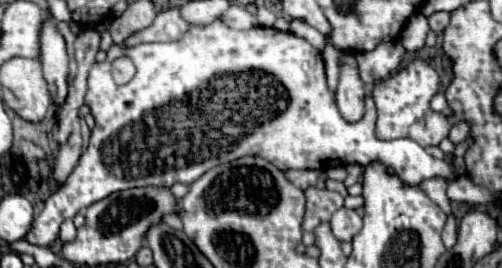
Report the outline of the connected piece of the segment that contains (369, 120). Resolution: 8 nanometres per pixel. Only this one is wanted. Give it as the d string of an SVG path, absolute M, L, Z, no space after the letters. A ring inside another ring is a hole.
M221 18L213 20L211 24L207 26L191 26L183 38L175 40L175 42L167 42L167 44L137 44L133 48L123 48L123 46L117 46L113 44L109 50L107 50L107 58L103 62L95 62L95 66L89 70L89 86L87 86L87 94L85 94L85 104L89 106L93 118L95 118L95 128L91 132L91 142L89 142L89 148L87 152L81 156L79 164L75 166L73 174L67 178L67 182L45 202L45 210L33 220L31 224L31 230L27 232L25 240L29 244L35 244L35 246L49 246L57 236L59 236L59 226L63 220L67 218L73 218L77 212L85 210L87 206L91 206L93 202L99 202L103 198L107 198L109 194L113 192L121 192L121 190L129 190L129 188L141 188L141 186L173 186L175 182L183 182L183 184L191 184L195 182L201 174L205 174L207 170L211 170L213 166L219 166L219 164L225 164L225 162L231 162L231 160L237 160L237 158L243 158L243 156L261 156L269 162L273 162L279 170L293 170L293 168L315 168L315 170L325 170L325 168L331 168L331 166L349 166L349 164L361 164L361 166L367 166L369 162L385 162L387 166L391 166L395 170L395 174L399 178L403 178L405 182L409 184L421 184L425 180L431 180L431 178L445 178L445 180L455 180L459 178L459 172L453 168L453 164L449 160L437 160L433 158L431 154L425 152L425 148L421 148L417 142L409 140L409 138L399 138L399 140L389 140L389 142L381 142L377 140L375 136L375 102L371 96L365 98L365 114L361 120L357 122L347 122L339 108L337 108L337 100L335 100L335 92L329 90L327 86L327 74L325 74L325 62L323 62L323 56L321 52L309 44L305 38L299 38L295 36L293 32L281 32L281 30L275 30L275 28L267 28L267 26L251 26L247 30L235 30L235 28L229 28ZM121 56L127 56L133 60L137 72L133 76L131 82L127 82L125 86L117 86L111 78L111 62L115 58L121 58Z

